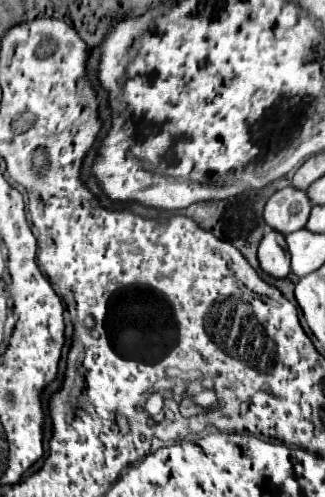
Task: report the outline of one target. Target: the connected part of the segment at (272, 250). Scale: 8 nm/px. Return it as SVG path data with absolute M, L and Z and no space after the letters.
M268 231L258 247L258 261L260 269L274 277L274 279L286 279L290 273L290 255L284 247L284 235L278 231Z

